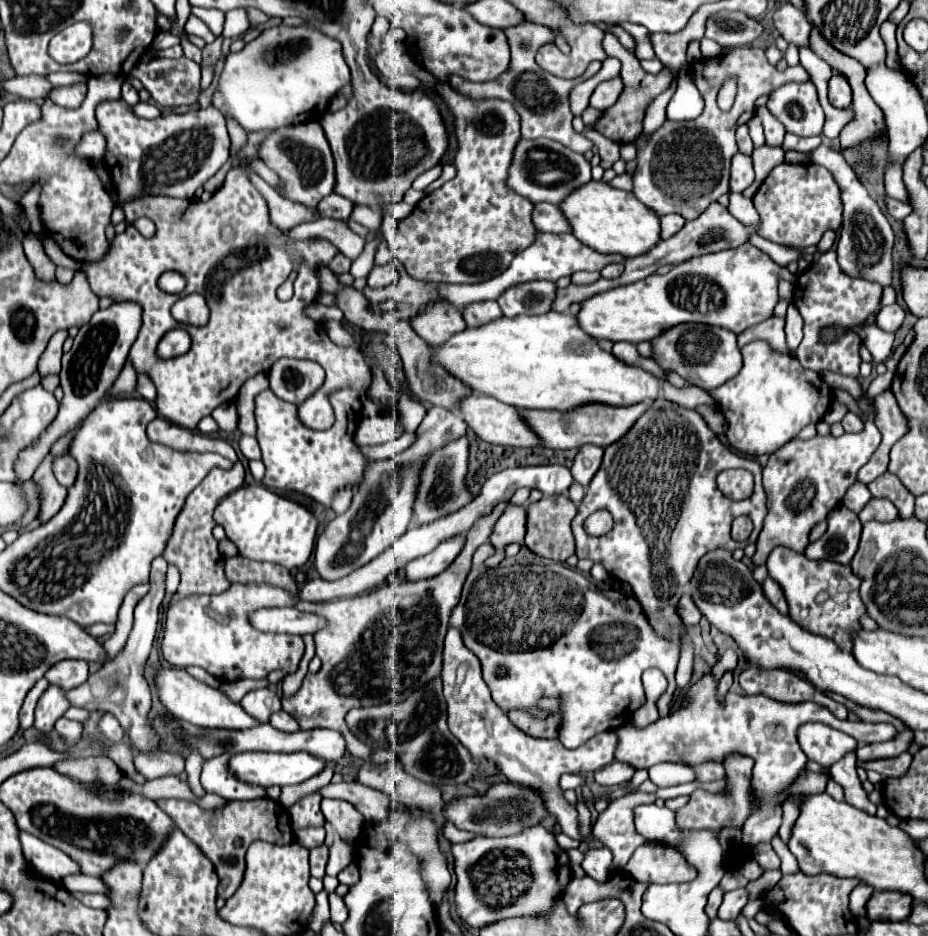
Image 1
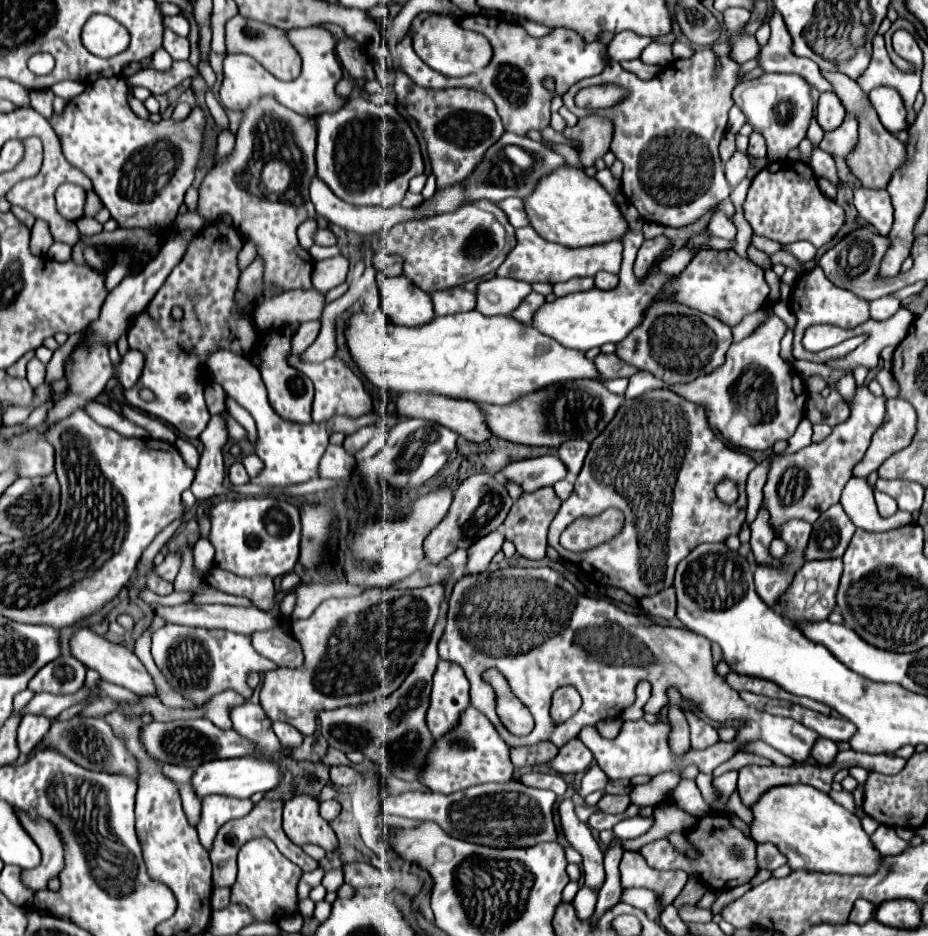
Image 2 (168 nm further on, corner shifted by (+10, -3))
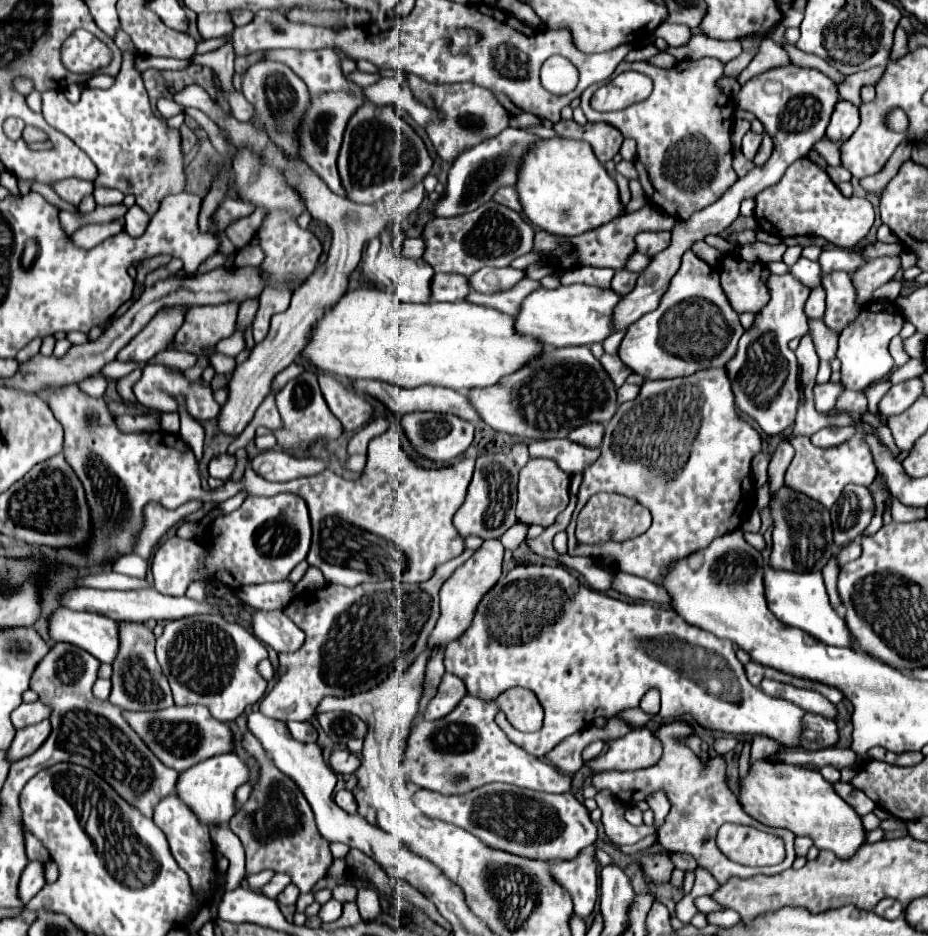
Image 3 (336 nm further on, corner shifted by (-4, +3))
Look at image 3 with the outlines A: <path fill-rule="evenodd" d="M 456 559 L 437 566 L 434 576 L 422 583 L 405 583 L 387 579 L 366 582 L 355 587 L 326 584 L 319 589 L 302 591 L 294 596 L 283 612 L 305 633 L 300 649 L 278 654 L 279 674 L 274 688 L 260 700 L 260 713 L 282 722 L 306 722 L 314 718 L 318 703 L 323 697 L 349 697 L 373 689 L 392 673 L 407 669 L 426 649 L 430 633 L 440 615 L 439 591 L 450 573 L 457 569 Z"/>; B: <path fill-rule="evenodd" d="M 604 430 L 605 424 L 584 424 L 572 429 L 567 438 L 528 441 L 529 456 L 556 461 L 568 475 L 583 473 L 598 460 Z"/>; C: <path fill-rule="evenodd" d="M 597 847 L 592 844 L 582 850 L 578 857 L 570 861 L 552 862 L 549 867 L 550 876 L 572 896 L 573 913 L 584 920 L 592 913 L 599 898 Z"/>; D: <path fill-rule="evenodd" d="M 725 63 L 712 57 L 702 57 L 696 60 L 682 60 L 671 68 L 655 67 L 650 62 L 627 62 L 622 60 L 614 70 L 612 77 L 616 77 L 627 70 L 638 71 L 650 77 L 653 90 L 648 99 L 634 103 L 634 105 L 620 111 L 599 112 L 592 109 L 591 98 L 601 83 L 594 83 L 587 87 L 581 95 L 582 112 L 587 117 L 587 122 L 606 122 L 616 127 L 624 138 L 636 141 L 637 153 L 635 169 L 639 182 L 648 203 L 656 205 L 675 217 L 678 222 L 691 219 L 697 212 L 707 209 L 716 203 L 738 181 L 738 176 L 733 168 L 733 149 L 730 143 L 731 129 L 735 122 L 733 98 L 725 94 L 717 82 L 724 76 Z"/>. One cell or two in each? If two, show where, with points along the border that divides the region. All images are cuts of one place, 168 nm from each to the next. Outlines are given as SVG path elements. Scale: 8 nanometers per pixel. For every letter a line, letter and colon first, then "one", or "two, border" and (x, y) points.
A: one
B: two, border (567, 438), (590, 447), (598, 447)
C: one
D: one

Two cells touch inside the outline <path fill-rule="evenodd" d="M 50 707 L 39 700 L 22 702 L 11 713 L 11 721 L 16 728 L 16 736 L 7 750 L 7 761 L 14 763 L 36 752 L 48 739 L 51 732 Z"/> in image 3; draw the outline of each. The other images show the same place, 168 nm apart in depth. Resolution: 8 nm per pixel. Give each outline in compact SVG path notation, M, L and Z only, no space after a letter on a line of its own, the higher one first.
M39 700L34 701L33 703L24 703L22 702L19 707L16 707L11 713L12 725L16 730L25 729L29 725L35 725L43 721L48 716L50 716L50 707L44 705L44 703Z
M47 718L35 725L17 730L16 736L7 750L7 761L14 763L24 757L29 757L44 744L44 741L50 736L50 732L51 724Z

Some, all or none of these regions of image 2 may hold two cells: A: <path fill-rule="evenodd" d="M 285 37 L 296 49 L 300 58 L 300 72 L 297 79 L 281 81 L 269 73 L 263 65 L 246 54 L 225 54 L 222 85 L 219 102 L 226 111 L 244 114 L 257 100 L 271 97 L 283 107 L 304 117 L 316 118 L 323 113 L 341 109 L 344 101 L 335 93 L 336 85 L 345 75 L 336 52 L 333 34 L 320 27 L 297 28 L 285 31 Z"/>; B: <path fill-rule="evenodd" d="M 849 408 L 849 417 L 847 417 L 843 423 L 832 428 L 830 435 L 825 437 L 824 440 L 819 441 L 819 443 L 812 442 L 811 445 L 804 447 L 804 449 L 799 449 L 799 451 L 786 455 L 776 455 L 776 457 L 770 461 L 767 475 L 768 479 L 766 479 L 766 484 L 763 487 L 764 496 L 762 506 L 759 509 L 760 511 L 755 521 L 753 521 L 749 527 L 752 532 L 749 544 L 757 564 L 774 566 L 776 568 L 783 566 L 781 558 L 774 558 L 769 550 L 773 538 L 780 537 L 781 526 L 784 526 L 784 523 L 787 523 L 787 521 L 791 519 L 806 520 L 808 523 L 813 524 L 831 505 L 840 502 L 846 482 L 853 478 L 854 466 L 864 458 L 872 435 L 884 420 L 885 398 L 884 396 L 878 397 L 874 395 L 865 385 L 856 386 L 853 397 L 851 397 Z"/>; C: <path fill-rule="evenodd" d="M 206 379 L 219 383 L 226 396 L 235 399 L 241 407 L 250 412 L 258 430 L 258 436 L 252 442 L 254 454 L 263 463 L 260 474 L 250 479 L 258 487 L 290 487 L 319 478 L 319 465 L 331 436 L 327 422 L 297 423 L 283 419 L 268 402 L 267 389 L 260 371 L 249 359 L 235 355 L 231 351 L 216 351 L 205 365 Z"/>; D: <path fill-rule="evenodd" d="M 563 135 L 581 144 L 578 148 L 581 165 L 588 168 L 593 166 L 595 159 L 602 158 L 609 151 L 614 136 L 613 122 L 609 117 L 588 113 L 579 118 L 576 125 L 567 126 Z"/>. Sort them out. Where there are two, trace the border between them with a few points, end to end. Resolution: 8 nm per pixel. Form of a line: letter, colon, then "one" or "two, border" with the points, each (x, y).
A: one
B: two, border (761, 508), (767, 512), (769, 527), (774, 536)
C: one
D: one

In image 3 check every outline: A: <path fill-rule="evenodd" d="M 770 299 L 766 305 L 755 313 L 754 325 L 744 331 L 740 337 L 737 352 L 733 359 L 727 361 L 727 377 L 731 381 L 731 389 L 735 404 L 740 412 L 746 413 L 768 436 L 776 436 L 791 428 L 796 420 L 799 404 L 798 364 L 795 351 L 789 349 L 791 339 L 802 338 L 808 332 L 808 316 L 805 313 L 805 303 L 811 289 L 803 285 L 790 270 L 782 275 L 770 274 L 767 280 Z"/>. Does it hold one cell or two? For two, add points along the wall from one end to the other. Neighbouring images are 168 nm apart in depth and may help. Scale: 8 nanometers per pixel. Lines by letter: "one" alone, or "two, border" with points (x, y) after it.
A: one

